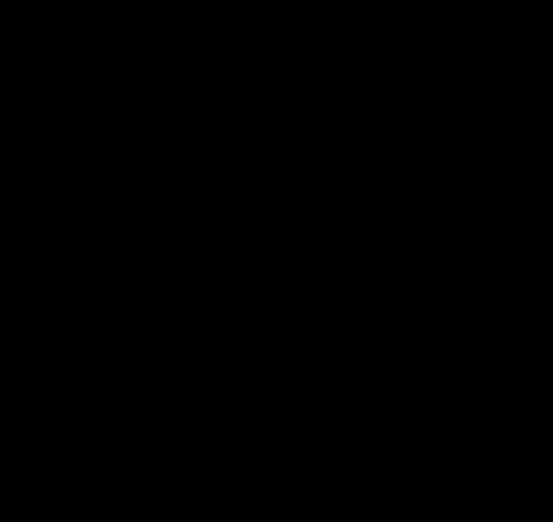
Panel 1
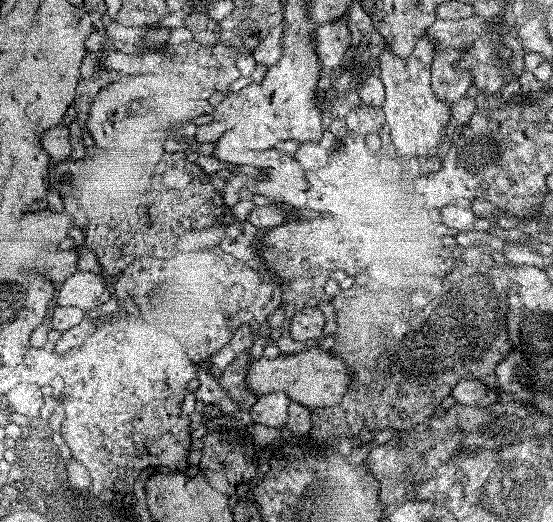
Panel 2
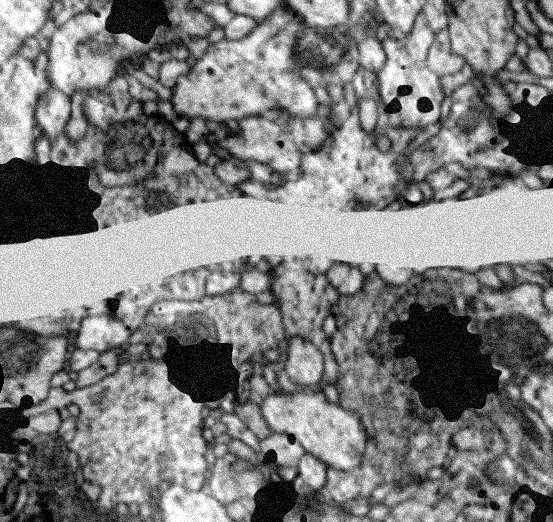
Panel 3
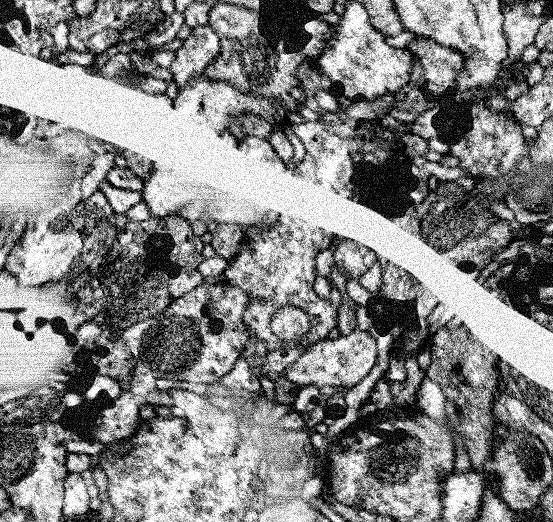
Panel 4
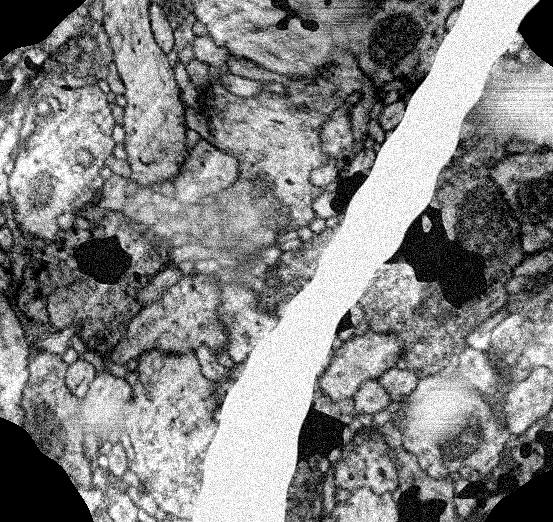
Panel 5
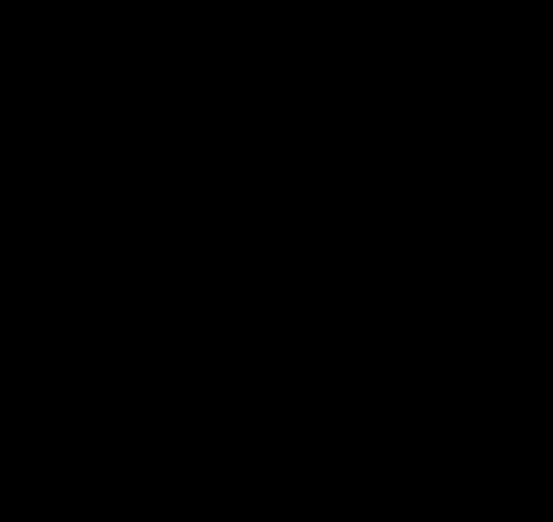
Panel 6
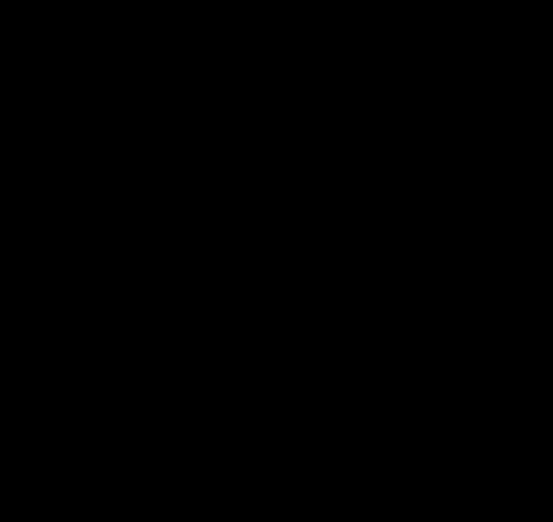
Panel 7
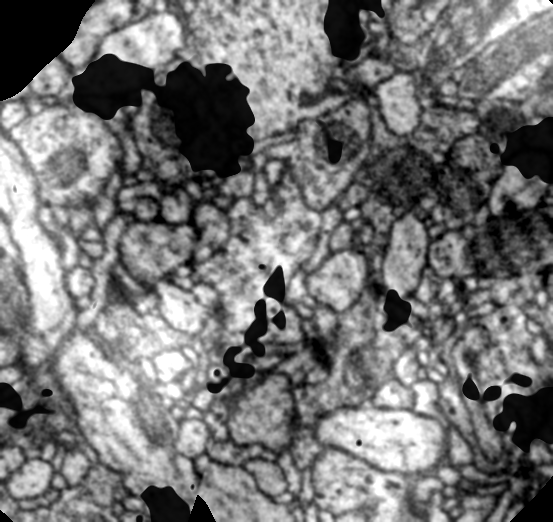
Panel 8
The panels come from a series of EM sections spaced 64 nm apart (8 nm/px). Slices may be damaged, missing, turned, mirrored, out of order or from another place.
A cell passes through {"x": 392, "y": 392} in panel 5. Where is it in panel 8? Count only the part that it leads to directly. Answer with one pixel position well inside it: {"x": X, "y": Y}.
{"x": 147, "y": 209}

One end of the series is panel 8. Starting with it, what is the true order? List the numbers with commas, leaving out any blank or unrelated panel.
8, 4, 3, 2, 5

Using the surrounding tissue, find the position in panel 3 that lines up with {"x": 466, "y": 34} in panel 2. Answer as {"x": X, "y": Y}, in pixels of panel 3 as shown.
{"x": 466, "y": 6}

